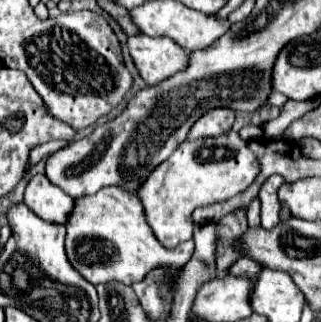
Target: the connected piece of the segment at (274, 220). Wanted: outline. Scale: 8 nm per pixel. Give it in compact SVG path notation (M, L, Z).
M272 175L260 189L260 217L262 217L262 227L264 229L274 229L280 223L278 211L280 211L280 201L278 201L278 187L284 183L284 177Z

